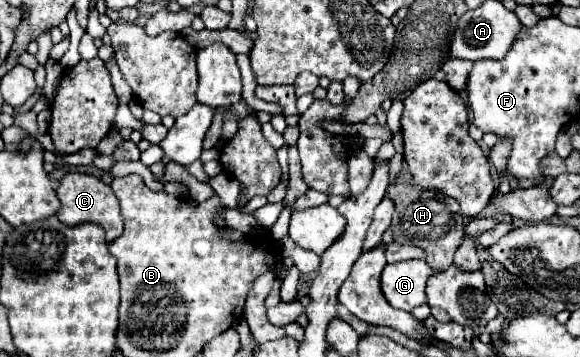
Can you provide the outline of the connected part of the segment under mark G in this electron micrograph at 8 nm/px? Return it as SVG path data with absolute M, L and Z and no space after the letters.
M425 260L387 264L381 274L381 292L393 308L411 312L427 302L425 286L431 274L433 270L425 264Z

